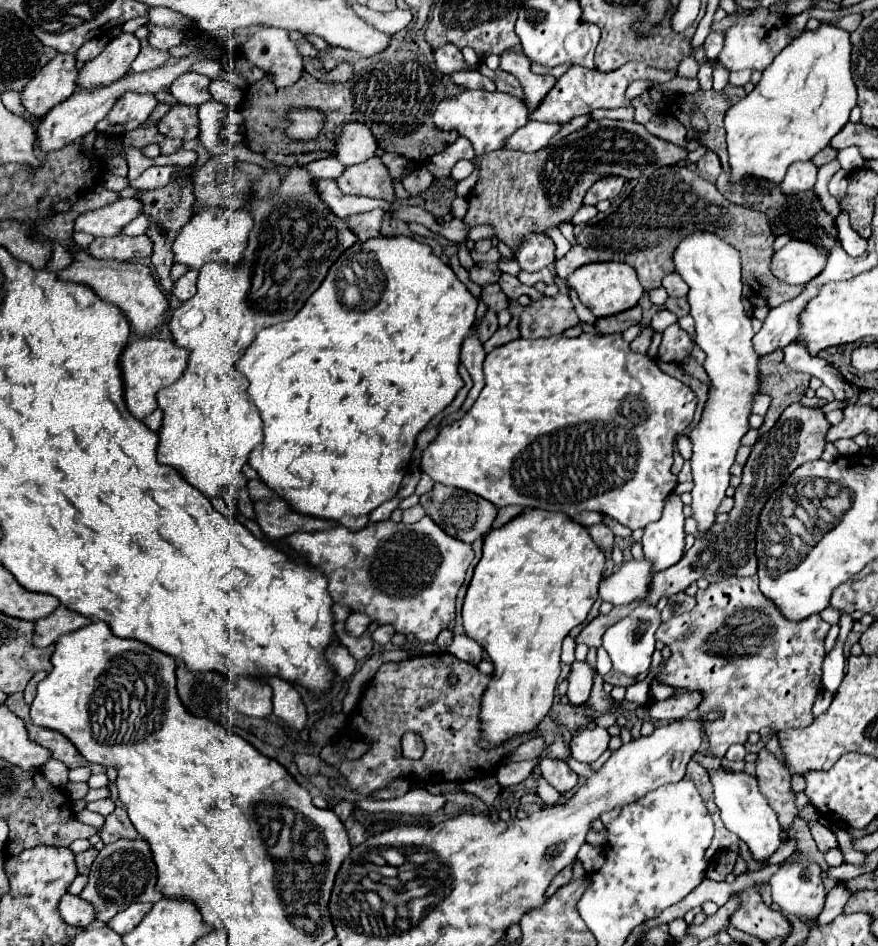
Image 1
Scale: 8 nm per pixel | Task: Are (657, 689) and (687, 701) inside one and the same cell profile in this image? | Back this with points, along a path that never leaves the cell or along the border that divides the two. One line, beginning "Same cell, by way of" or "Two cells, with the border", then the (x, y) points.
Two cells, with the border (652, 700), (667, 700), (669, 697), (673, 698), (675, 695)

